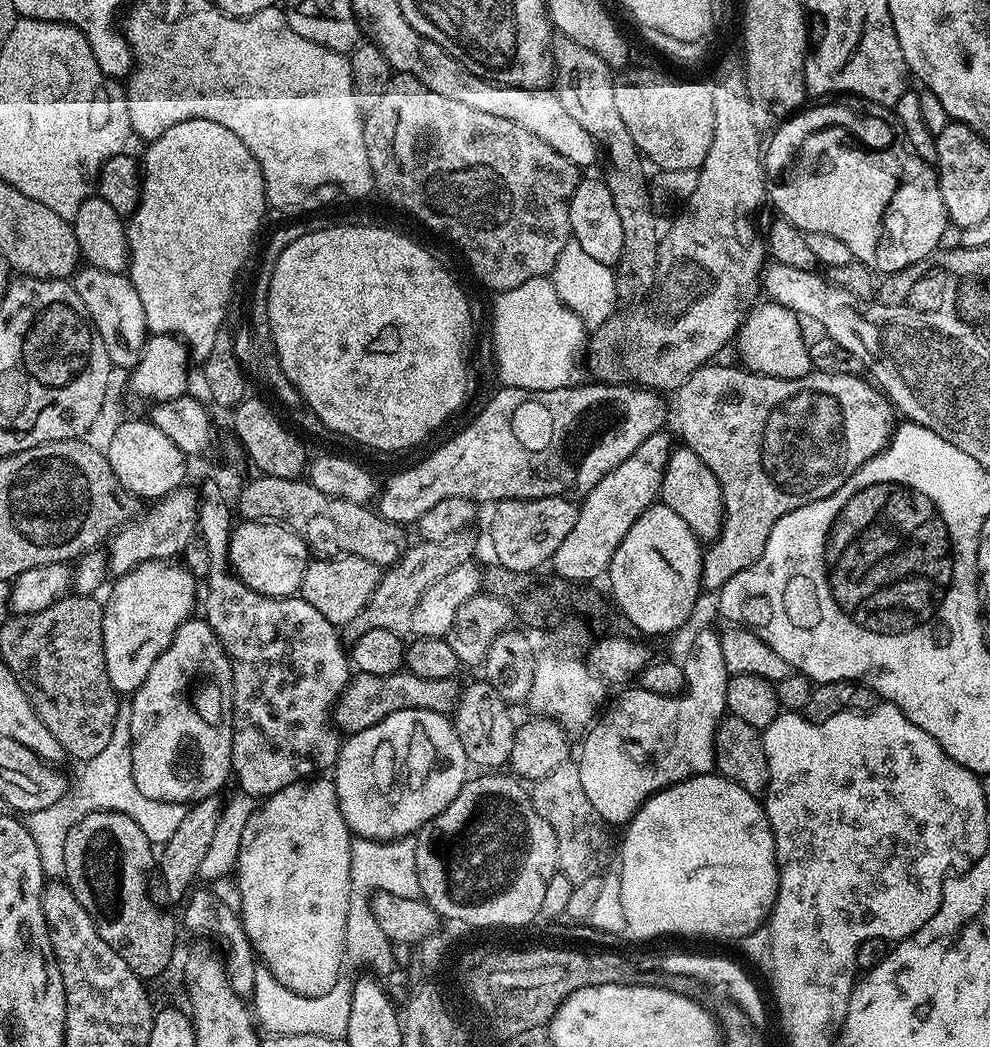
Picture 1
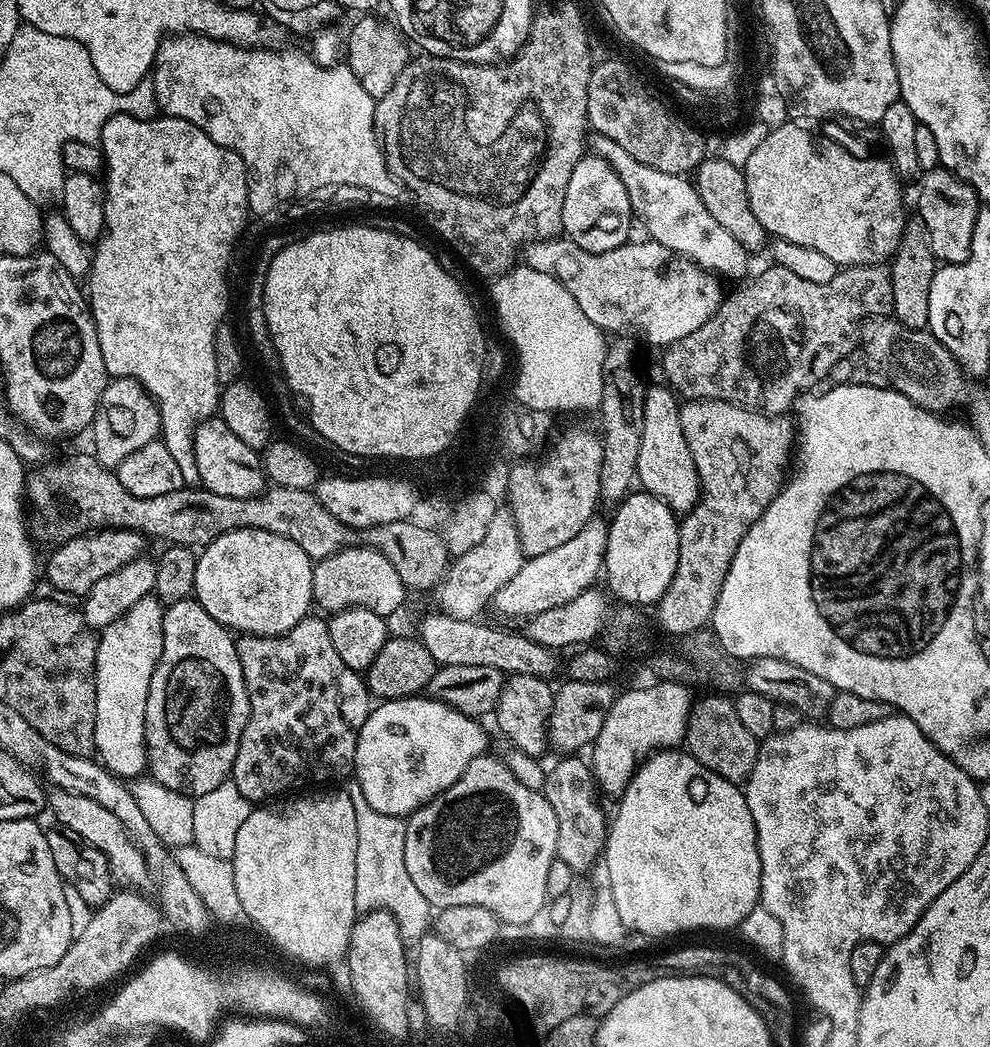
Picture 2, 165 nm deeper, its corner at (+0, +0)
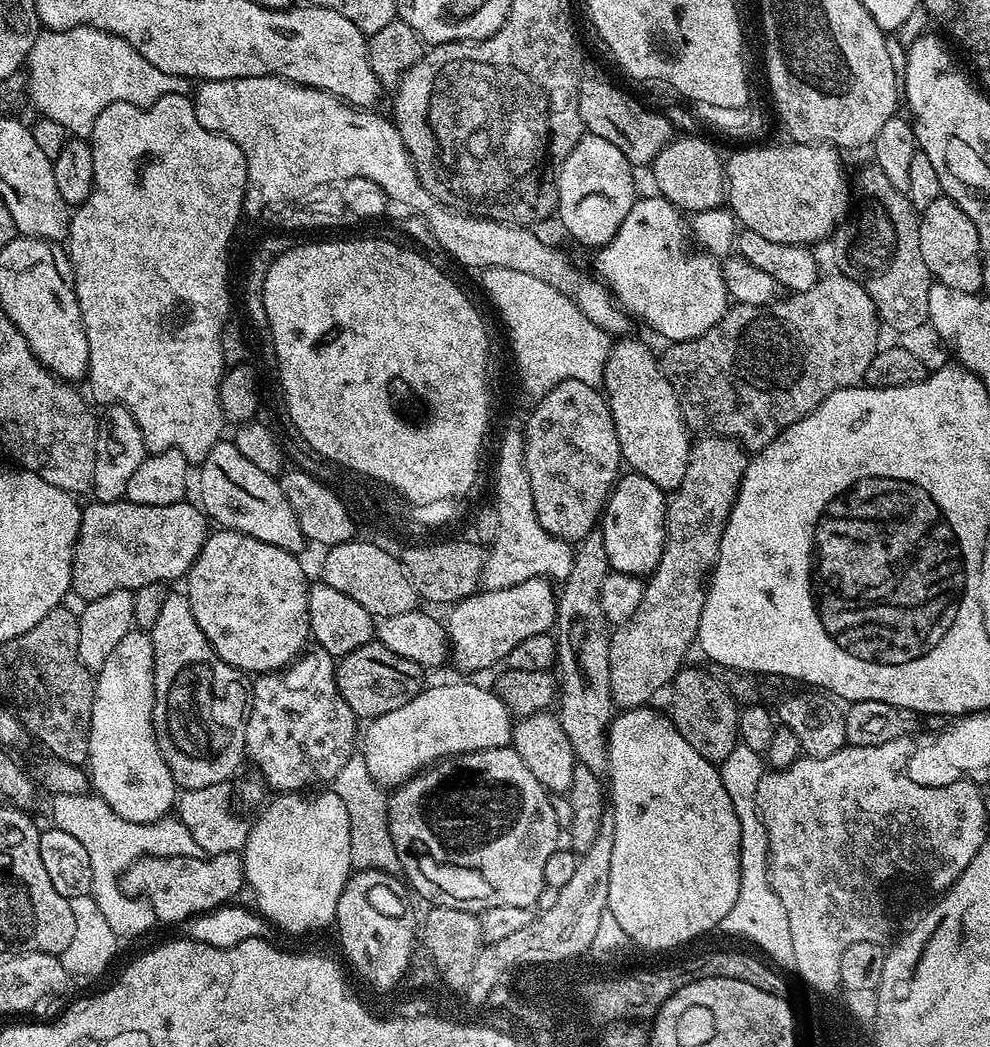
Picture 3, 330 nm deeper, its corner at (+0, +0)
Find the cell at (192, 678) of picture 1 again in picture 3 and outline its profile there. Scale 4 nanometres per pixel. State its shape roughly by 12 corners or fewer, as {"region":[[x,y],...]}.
{"region":[[183,591],[150,635],[158,750],[177,789],[246,760],[250,684]]}

